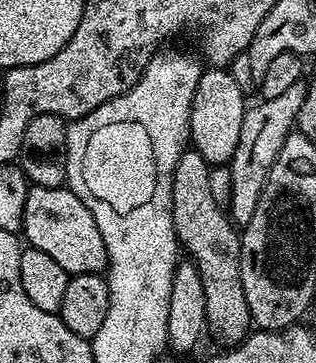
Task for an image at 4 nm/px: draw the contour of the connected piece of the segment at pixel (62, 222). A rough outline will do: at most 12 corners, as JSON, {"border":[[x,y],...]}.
{"border":[[66,185],[31,186],[22,237],[72,274],[103,274],[93,212]]}

